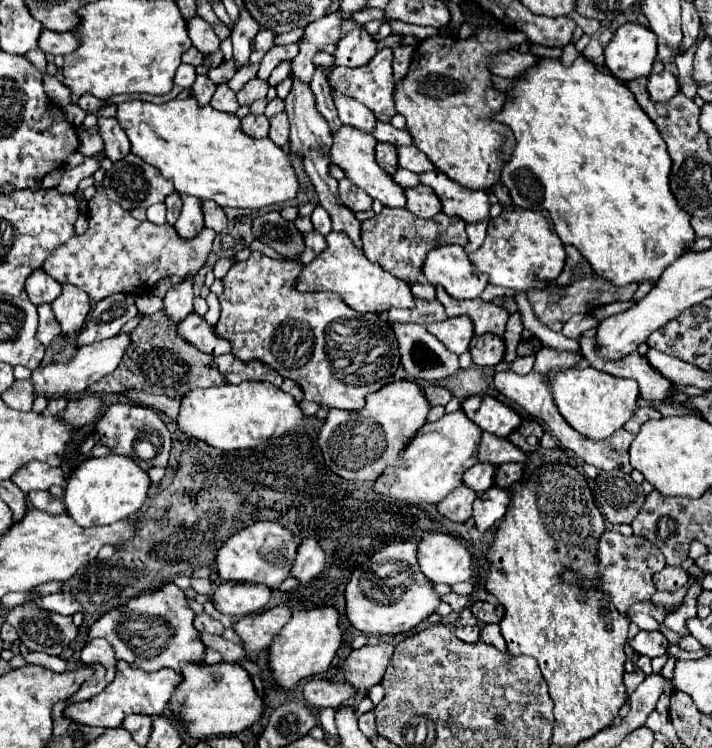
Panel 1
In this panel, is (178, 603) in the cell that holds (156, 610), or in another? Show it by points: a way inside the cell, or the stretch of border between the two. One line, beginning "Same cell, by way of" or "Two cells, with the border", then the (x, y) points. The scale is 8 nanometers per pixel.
Same cell, by way of (165, 597)

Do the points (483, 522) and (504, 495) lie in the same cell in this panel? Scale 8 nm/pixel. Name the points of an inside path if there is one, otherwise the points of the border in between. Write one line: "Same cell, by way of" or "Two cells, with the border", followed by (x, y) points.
Same cell, by way of (494, 508)

